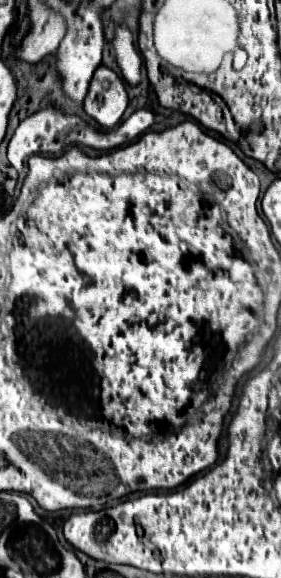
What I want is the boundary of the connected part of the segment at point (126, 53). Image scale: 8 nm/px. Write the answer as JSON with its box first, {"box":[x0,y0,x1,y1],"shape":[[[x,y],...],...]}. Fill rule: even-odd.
{"box":[114,26,142,86],"shape":[[[120,26],[116,30],[116,40],[114,40],[114,48],[116,48],[116,56],[118,56],[118,64],[124,72],[124,78],[136,86],[138,80],[140,80],[140,66],[142,66],[142,60],[134,48],[134,42],[132,42],[132,34],[126,26]]]}

